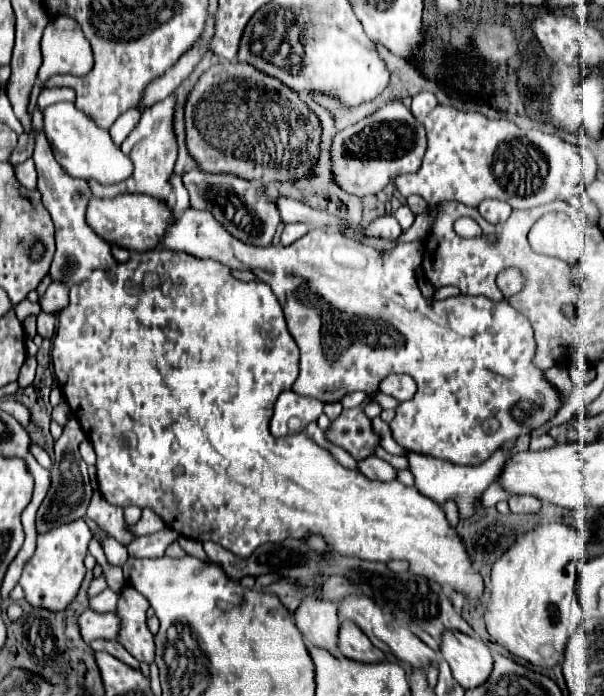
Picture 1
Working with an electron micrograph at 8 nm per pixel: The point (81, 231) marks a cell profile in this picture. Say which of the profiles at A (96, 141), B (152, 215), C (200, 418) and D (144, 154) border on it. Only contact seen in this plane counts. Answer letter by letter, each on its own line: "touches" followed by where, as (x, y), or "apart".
A: touches (56, 159)
B: touches (91, 227)
C: touches (93, 271)
D: touches (89, 187)

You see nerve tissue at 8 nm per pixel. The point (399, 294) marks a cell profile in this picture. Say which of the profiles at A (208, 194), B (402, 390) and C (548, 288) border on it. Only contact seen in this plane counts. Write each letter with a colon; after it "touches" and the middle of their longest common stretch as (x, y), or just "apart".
A: touches (226, 230)
B: touches (404, 373)
C: touches (520, 313)

